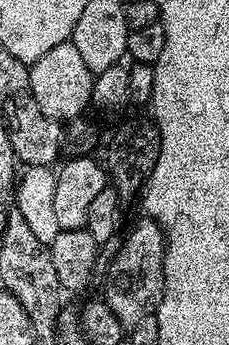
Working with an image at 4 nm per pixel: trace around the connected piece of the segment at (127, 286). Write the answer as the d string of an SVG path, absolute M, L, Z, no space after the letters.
M142 217L142 220L130 231L130 236L118 247L118 252L110 259L106 267L106 303L116 313L123 328L135 327L144 317L154 315L158 302L162 300L164 281L164 253L166 239L162 236L160 225L155 219Z

